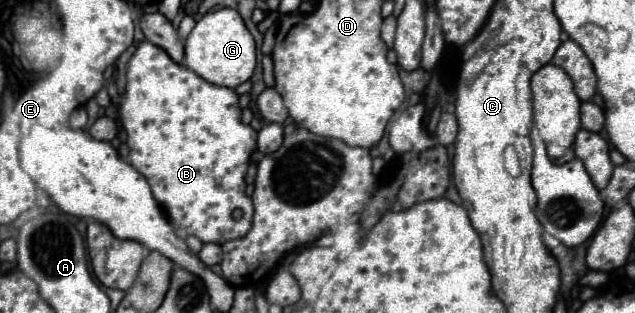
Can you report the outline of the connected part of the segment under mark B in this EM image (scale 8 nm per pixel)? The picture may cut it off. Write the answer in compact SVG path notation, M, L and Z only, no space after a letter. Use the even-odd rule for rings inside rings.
M141 41L127 63L127 89L119 117L127 131L129 159L131 165L149 181L153 197L165 209L181 239L195 235L203 243L221 243L243 237L249 231L253 205L245 195L245 173L249 157L257 147L257 131L241 123L237 101L239 97L233 89L207 83L185 65L173 63L163 49L149 41ZM235 209L243 211L241 219L233 219Z

